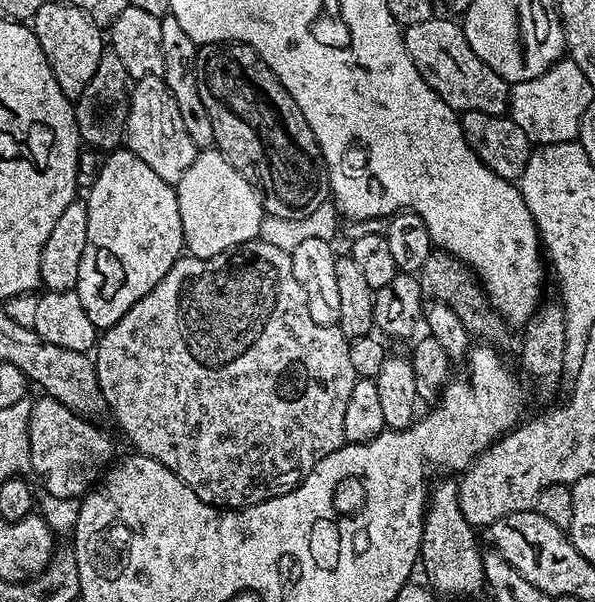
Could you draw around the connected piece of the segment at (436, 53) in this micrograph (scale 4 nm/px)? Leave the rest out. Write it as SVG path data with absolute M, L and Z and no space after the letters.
M433 16L423 24L403 27L406 52L420 75L438 92L449 108L457 112L477 110L487 114L504 114L509 109L510 86L498 72L494 72L470 48L459 21Z

